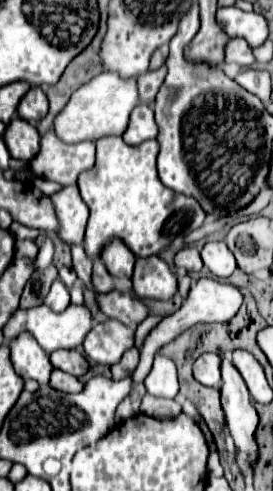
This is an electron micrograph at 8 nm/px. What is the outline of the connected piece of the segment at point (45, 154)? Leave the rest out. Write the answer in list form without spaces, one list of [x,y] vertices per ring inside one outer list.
[[[52,130],[42,136],[42,148],[34,160],[30,160],[30,170],[38,178],[54,180],[62,186],[76,184],[78,174],[90,170],[96,162],[94,142],[68,144],[62,142]]]

